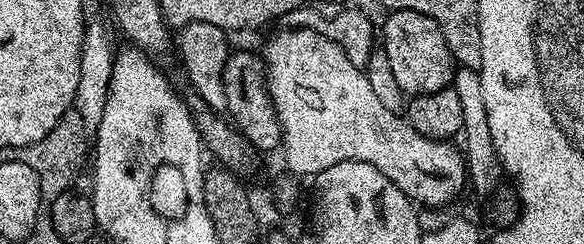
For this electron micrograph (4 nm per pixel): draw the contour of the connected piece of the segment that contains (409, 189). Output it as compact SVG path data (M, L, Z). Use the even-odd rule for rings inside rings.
M286 28L275 34L261 50L261 57L267 64L267 87L283 129L281 155L287 161L286 169L292 175L308 174L314 176L325 168L333 168L333 164L341 164L345 160L361 160L365 164L373 164L405 196L415 203L416 207L447 206L465 188L468 177L464 155L451 147L450 141L438 142L429 136L421 136L407 123L406 117L389 112L369 85L366 73L345 56L338 42L329 40L316 30L302 28Z

